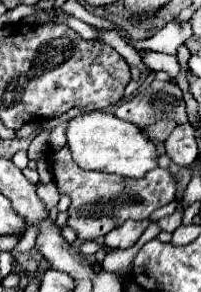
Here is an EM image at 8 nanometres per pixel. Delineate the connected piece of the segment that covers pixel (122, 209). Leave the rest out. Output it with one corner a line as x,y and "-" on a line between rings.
69,145
55,151
47,151
47,163
51,167
59,193
71,199
71,207
67,211
67,225
77,233
79,241
93,241
97,237
103,237
127,219
149,219
155,209
175,199
175,177
171,177
161,167
149,171
143,179
131,179
103,171
85,171
79,169
73,161

